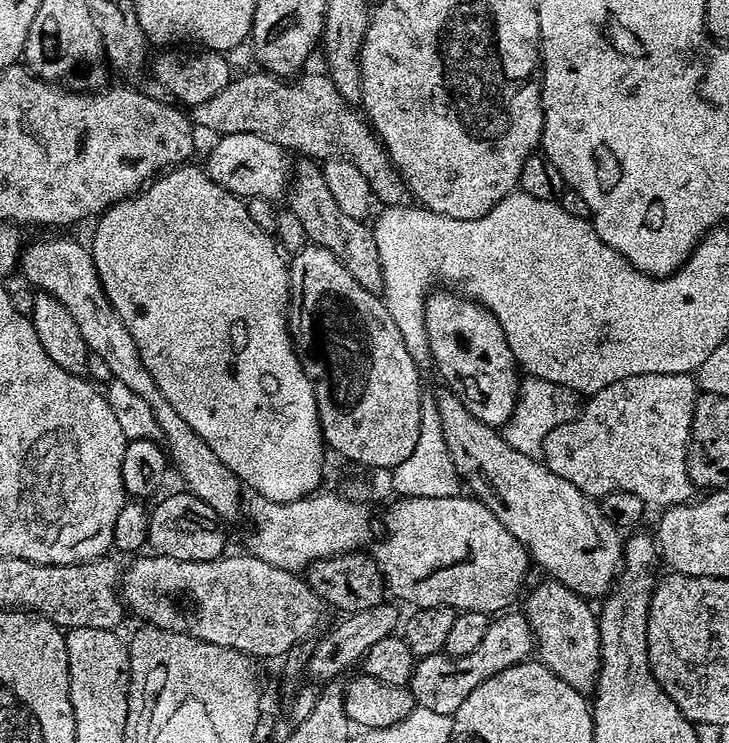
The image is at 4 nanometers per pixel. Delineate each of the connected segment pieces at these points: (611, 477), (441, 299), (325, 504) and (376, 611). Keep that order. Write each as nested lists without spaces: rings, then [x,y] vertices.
[[[687,372],[622,378],[587,397],[578,418],[546,434],[544,465],[593,498],[617,488],[638,494],[656,510],[689,503],[694,485],[688,473],[688,440],[697,395],[696,377]]]
[[[433,291],[425,301],[424,321],[432,351],[431,363],[436,364],[447,387],[474,418],[493,426],[503,426],[514,414],[522,383],[510,342],[506,342],[506,334],[489,308],[451,291],[443,291]]]
[[[323,492],[303,496],[301,500],[291,500],[290,502],[274,502],[265,496],[253,495],[252,501],[249,504],[247,501],[246,504],[246,520],[248,516],[249,524],[247,555],[262,558],[262,562],[270,562],[270,566],[278,566],[278,570],[300,574],[319,560],[325,560],[343,552],[355,552],[363,549],[364,543],[368,539],[370,539],[369,541],[373,539],[372,516],[368,513],[367,503],[349,500],[343,494],[330,496]]]
[[[385,602],[378,606],[370,606],[370,610],[358,610],[349,612],[310,648],[310,655],[306,660],[306,672],[309,672],[311,679],[316,682],[332,682],[343,674],[347,668],[352,668],[363,661],[364,655],[381,638],[393,635],[401,627],[402,615],[395,608],[397,605],[392,602]]]

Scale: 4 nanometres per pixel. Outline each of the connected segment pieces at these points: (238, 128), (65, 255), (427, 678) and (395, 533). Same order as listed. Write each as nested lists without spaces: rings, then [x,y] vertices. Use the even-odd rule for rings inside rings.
[[[262,70],[243,73],[231,79],[226,87],[206,102],[195,105],[190,112],[190,119],[195,127],[216,132],[221,136],[226,133],[252,133],[274,142],[285,151],[299,154],[301,157],[317,162],[342,160],[353,163],[370,182],[373,197],[385,207],[409,203],[410,193],[395,164],[379,140],[372,126],[357,112],[347,100],[338,93],[329,77],[310,72],[297,77],[294,81],[273,76]]]
[[[64,236],[57,240],[36,240],[29,248],[27,245],[23,249],[18,268],[21,273],[24,271],[24,276],[33,284],[33,289],[58,298],[58,302],[70,310],[89,353],[103,357],[110,366],[112,380],[130,386],[138,398],[146,398],[146,406],[154,410],[154,418],[160,427],[171,467],[175,471],[177,468],[184,479],[183,487],[206,502],[206,506],[210,506],[210,510],[214,510],[221,521],[229,522],[228,520],[236,520],[239,516],[241,519],[240,480],[220,461],[218,454],[214,454],[214,450],[210,450],[210,446],[206,446],[206,442],[202,442],[202,438],[198,438],[198,434],[186,426],[186,418],[182,418],[182,414],[178,414],[178,410],[166,402],[162,390],[158,390],[158,382],[154,382],[150,370],[146,370],[138,354],[138,346],[134,346],[134,338],[130,338],[130,330],[126,330],[122,318],[118,318],[110,298],[104,292],[91,251],[85,245],[83,248],[78,241],[67,240]]]
[[[508,610],[497,615],[489,623],[482,643],[465,656],[422,656],[417,659],[416,669],[412,675],[412,696],[417,705],[426,710],[434,710],[434,714],[451,716],[466,702],[470,690],[486,678],[494,678],[502,670],[519,664],[531,657],[534,652],[534,633],[528,619],[519,611]]]
[[[461,494],[450,498],[405,496],[393,501],[384,512],[384,537],[375,541],[374,559],[378,570],[384,575],[385,589],[391,595],[393,592],[397,601],[405,600],[412,604],[413,609],[446,606],[470,612],[500,614],[511,609],[516,599],[521,599],[525,591],[524,579],[530,569],[529,554],[522,542],[518,542],[518,538],[514,538],[514,534],[510,534],[498,518],[494,518],[481,500]]]

